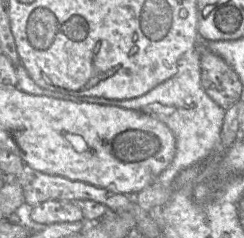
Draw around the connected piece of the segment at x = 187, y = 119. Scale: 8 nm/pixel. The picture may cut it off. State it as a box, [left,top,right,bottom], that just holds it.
[16,43,226,186]

